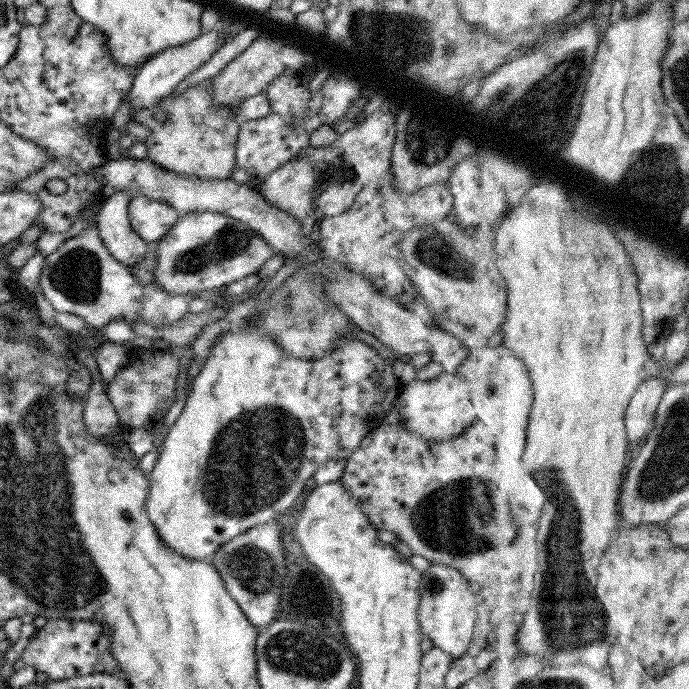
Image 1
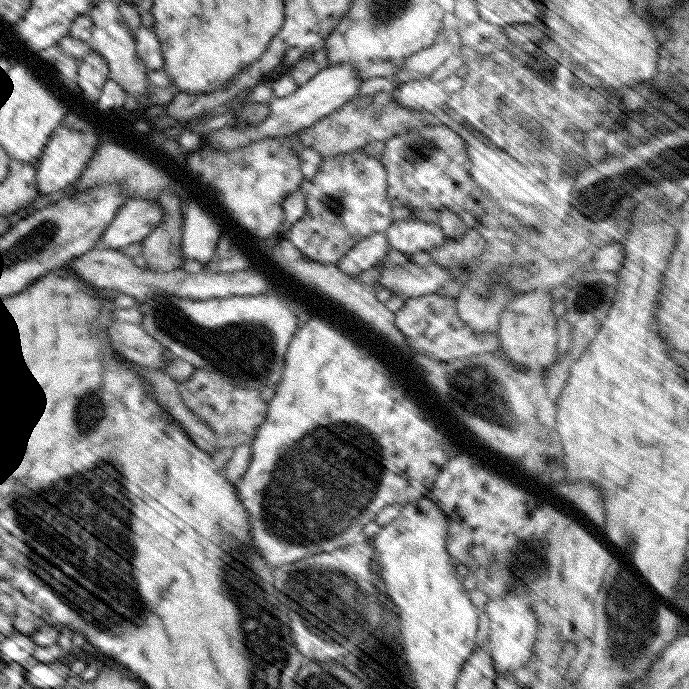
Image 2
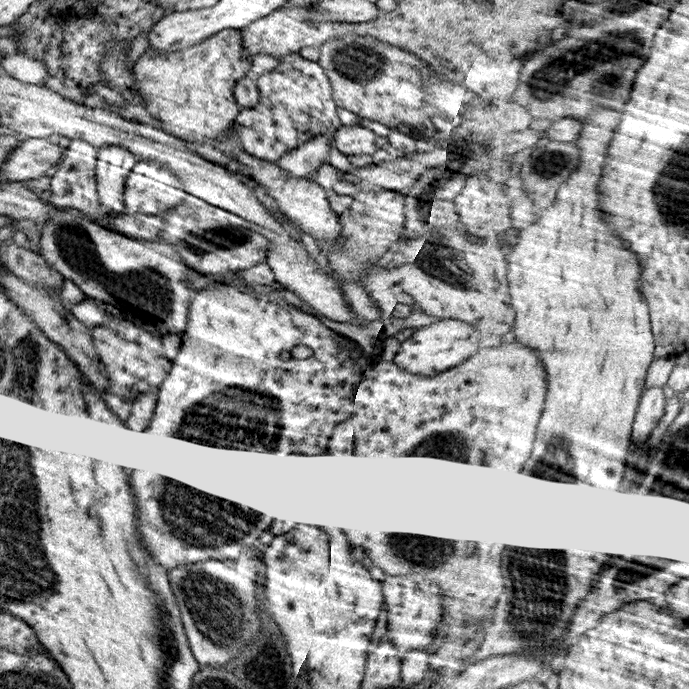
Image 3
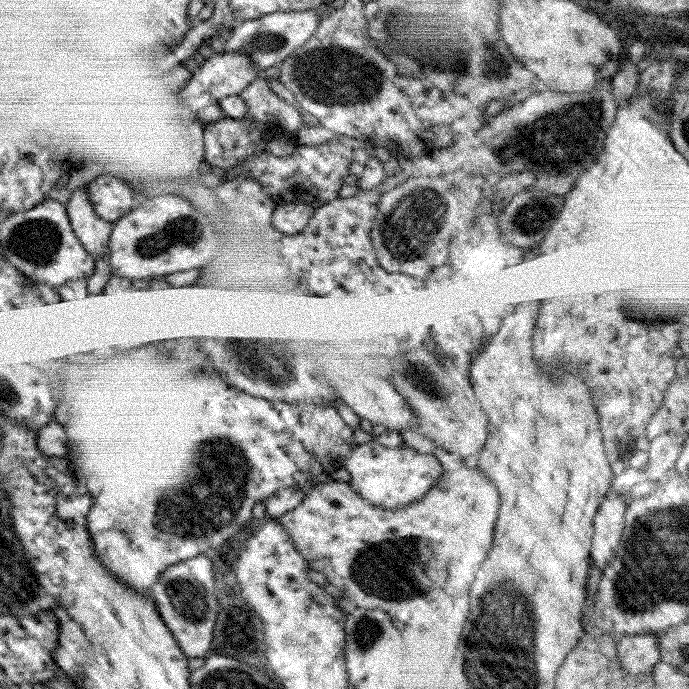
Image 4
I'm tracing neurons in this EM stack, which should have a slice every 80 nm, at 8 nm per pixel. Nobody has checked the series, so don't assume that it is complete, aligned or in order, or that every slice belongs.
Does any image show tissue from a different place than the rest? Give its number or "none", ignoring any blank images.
none

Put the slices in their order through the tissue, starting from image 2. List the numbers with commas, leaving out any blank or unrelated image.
2, 3, 1, 4

